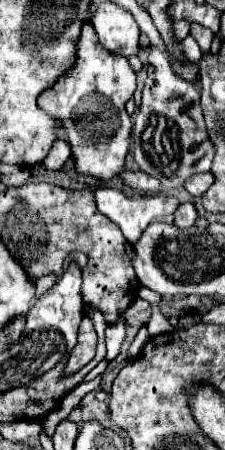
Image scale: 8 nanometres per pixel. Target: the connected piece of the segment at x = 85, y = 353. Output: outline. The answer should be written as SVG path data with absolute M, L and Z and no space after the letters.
M85 318L85 322L79 326L79 342L77 342L77 346L73 348L73 352L69 356L67 372L75 372L75 370L83 368L95 356L95 344L97 344L95 328L89 322L89 318Z

